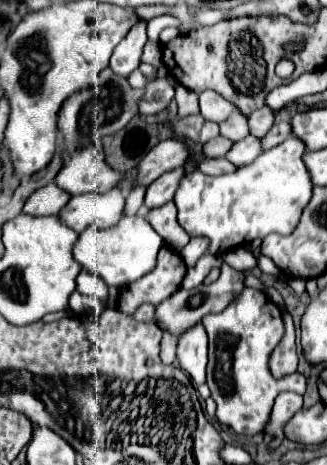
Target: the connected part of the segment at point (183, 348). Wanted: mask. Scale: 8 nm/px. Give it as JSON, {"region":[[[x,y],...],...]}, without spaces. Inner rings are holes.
{"region":[[[194,324],[192,328],[188,328],[188,332],[182,332],[178,336],[176,360],[196,386],[206,382],[208,336],[202,324]]]}

